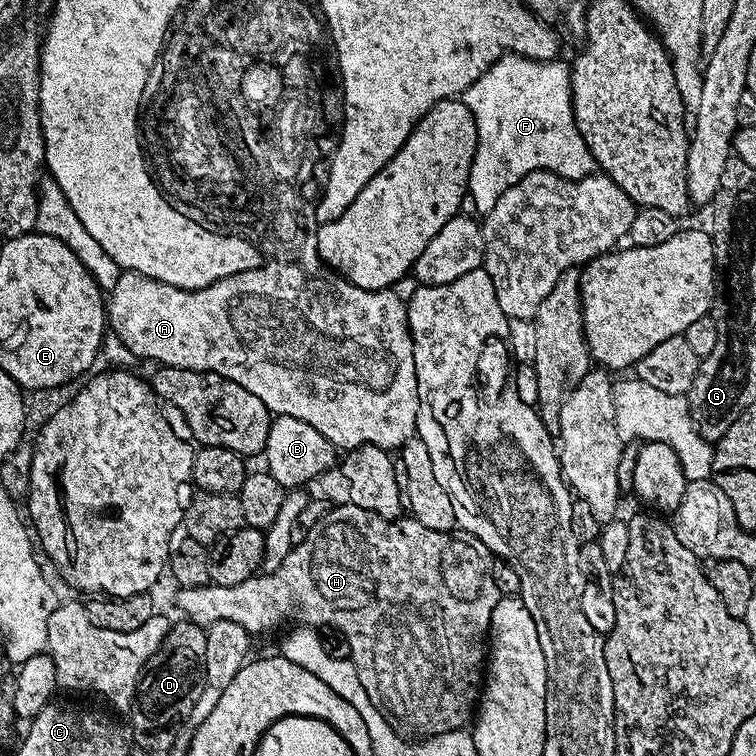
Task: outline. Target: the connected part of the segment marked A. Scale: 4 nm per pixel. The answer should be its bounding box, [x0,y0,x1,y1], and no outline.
[106,240,418,450]

